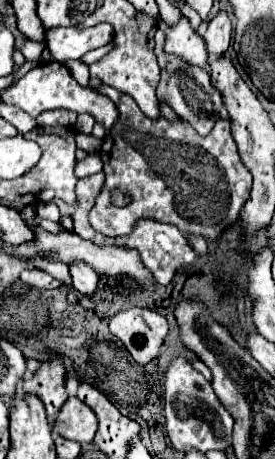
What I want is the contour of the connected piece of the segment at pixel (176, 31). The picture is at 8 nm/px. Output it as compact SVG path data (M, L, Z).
M181 19L179 25L169 27L163 21L159 21L159 29L165 31L167 41L165 41L165 51L183 57L185 61L193 63L195 67L209 67L209 55L205 49L203 37L199 37L191 23L187 19Z

